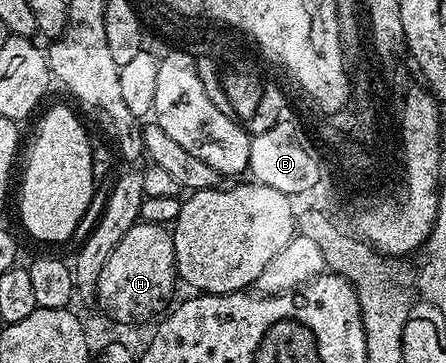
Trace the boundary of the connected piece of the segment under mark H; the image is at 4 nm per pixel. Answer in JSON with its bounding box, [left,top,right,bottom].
[96,222,176,324]

